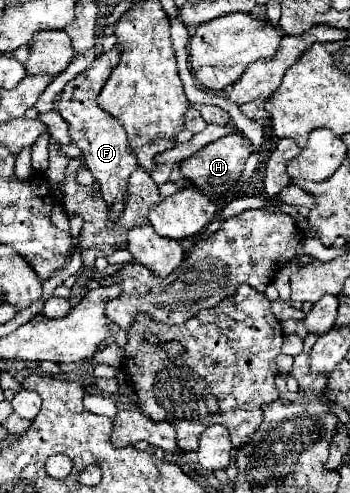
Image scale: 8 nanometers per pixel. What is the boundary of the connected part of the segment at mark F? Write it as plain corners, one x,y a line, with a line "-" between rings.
113,48
111,52
97,56
97,60
85,72
81,72
75,80
71,80
63,88
63,94
59,100
59,114
69,124
69,134
73,138
75,146
85,152
87,168
93,172
93,176
101,184
101,196
103,196
105,204
109,206
111,220
121,218
121,212
123,212
127,198
129,198
129,192
127,192
129,176
139,168
137,158
133,156
133,152
129,148
123,126
117,124
117,120
113,120
97,104
97,94
105,86
109,74
117,66
117,62
119,62
119,48

